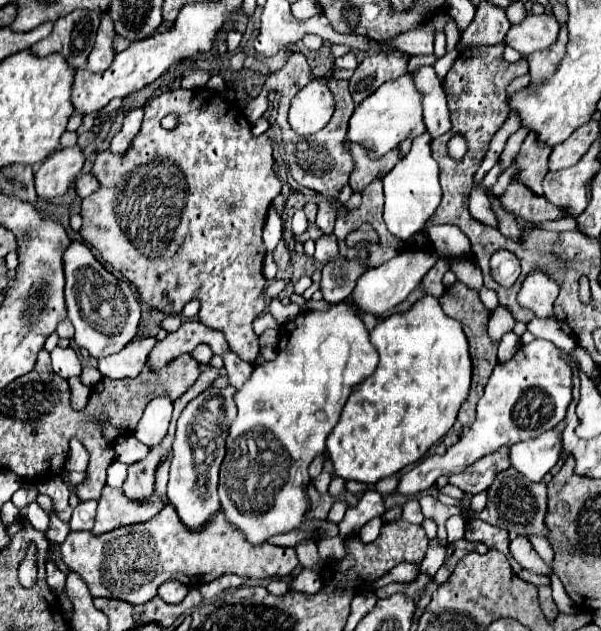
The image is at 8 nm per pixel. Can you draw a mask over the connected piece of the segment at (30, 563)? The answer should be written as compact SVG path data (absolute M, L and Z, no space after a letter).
M29 544L26 558L21 562L18 568L18 579L22 586L26 588L32 587L36 583L37 566L36 566L37 550L34 544Z

